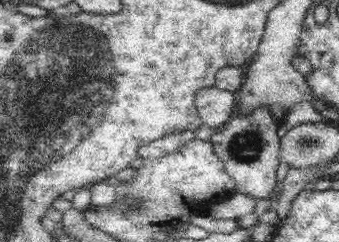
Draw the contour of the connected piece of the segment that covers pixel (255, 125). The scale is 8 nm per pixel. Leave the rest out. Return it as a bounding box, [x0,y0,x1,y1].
[211,104,280,200]

